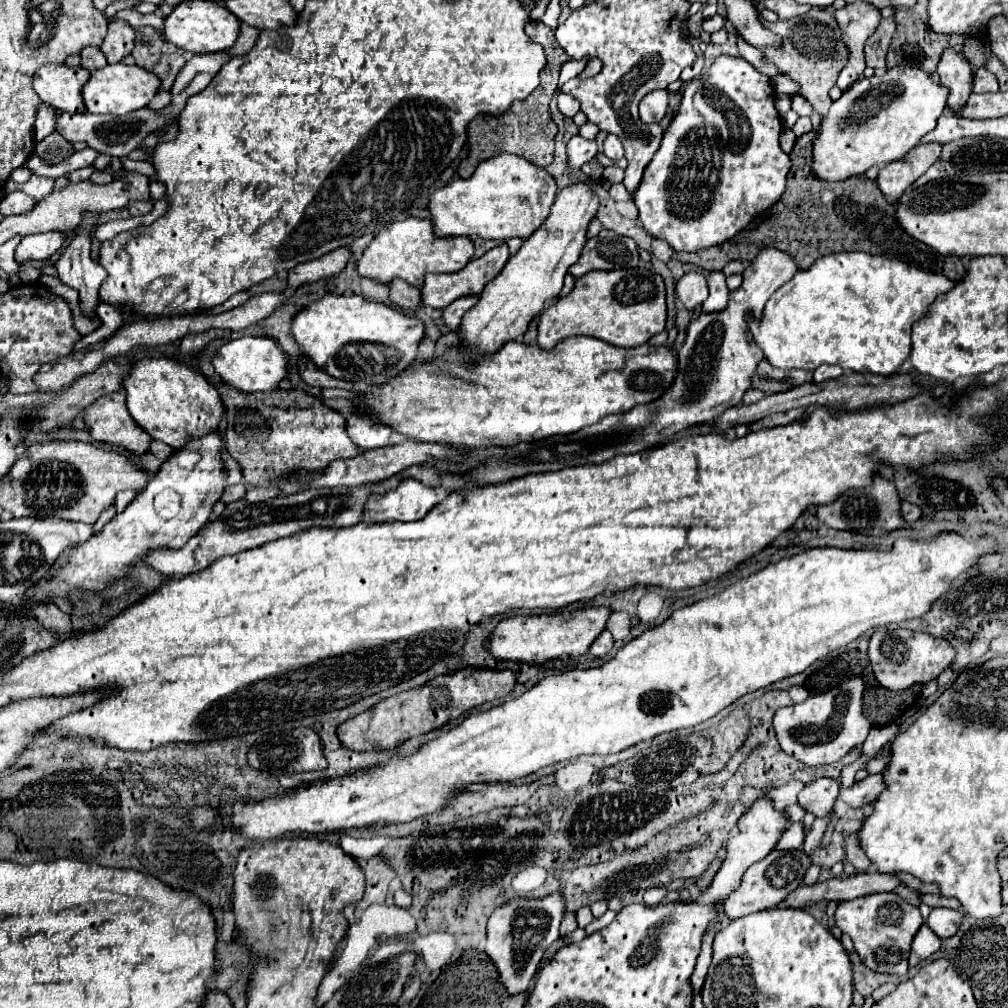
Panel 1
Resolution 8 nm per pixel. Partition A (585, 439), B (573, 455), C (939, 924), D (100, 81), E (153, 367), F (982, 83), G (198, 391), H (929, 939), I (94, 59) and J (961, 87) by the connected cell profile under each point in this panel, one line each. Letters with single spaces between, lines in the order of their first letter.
A B
C
D
E G
F
H
I
J

